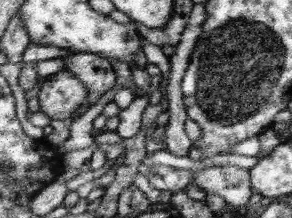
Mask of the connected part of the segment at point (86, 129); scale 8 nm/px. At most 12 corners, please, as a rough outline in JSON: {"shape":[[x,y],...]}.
{"shape":[[107,92],[70,124],[68,140],[58,152],[88,149],[94,144],[93,121],[116,92]]}

